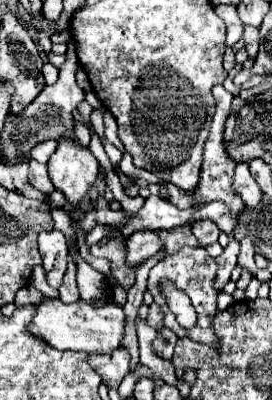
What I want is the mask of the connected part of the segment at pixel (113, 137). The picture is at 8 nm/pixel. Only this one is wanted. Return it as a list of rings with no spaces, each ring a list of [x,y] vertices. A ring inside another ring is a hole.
[[[105,111],[105,137],[107,137],[107,141],[111,141],[117,149],[123,151],[123,143],[121,143],[119,137],[117,137],[117,121],[115,121],[115,117],[113,117],[109,111]]]

